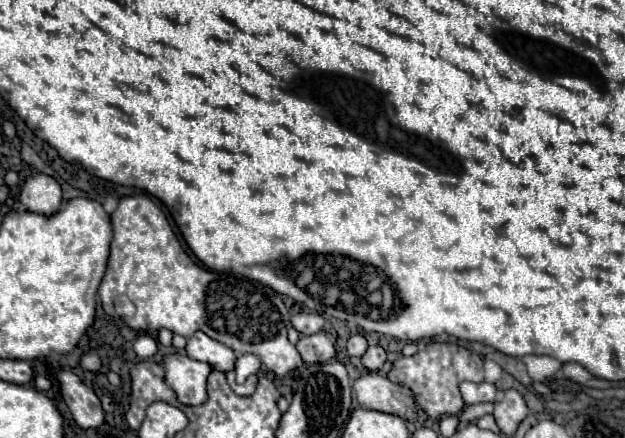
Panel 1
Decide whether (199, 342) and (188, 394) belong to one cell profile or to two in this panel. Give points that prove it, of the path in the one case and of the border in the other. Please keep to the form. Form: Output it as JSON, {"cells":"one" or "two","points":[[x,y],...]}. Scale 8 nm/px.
{"cells":"two","points":[[184,352],[185,354],[188,354],[188,357],[190,357],[190,359],[195,359],[196,361],[203,361],[204,363],[209,363],[215,370]]}

